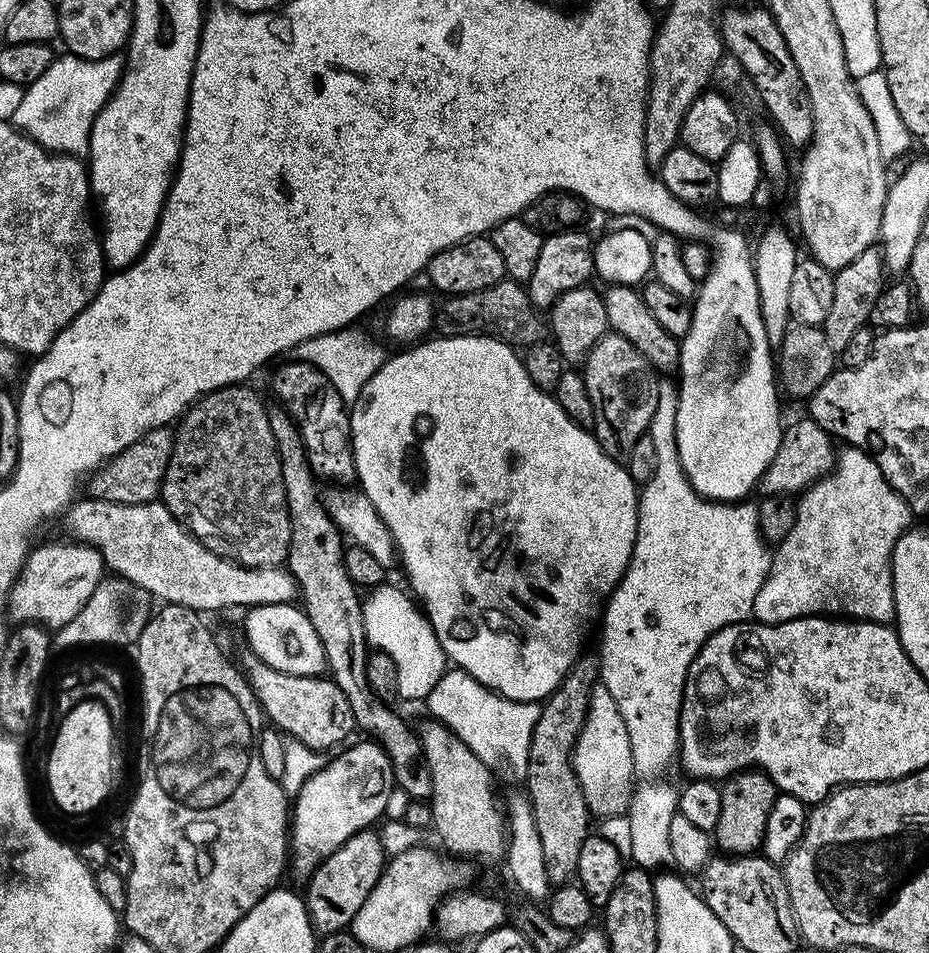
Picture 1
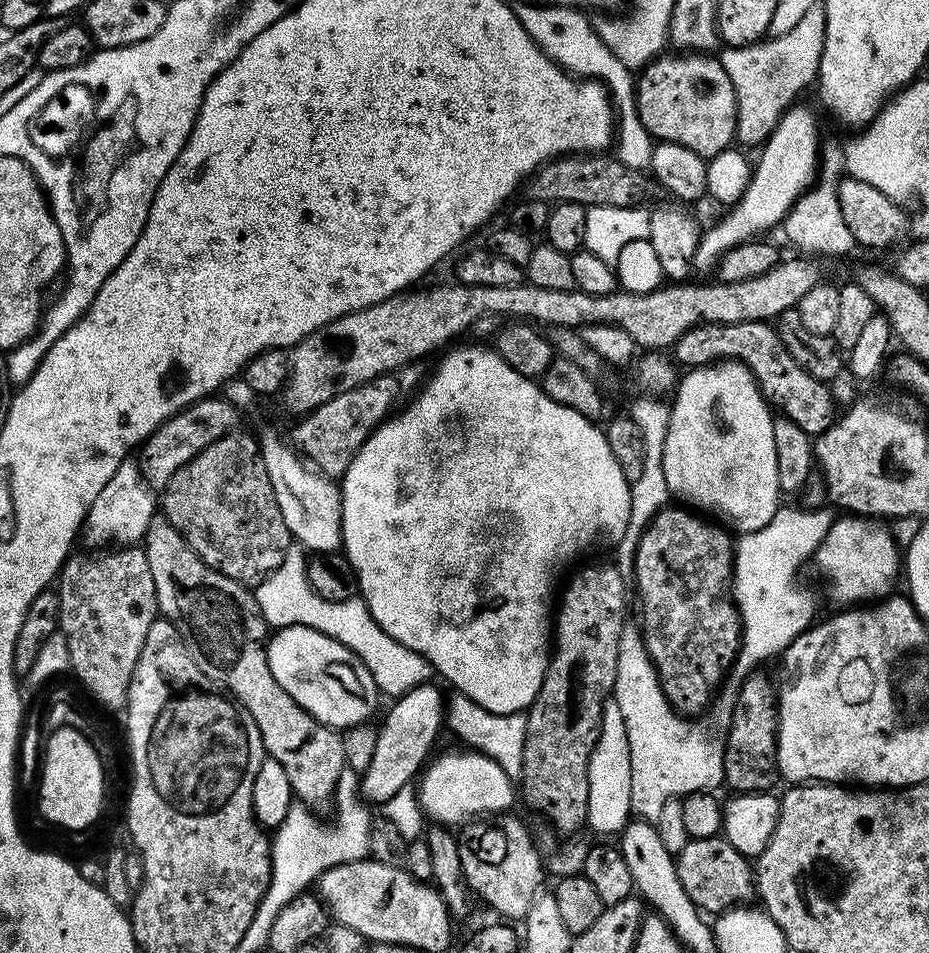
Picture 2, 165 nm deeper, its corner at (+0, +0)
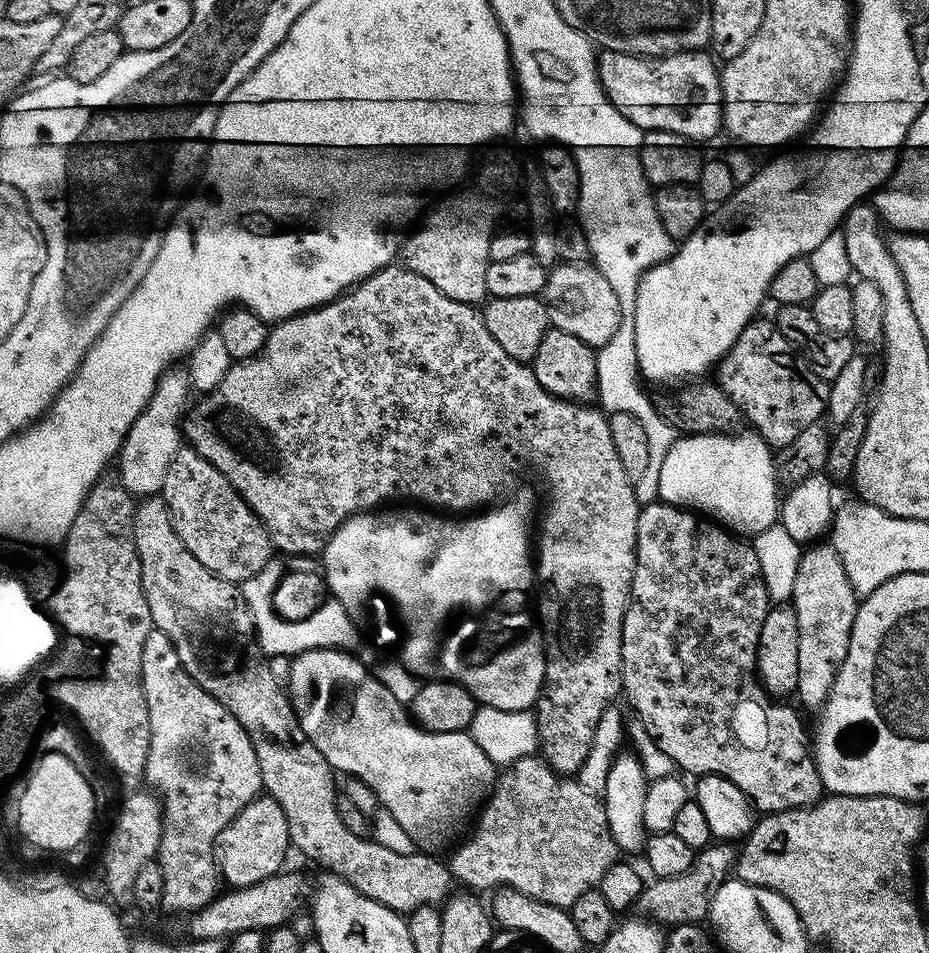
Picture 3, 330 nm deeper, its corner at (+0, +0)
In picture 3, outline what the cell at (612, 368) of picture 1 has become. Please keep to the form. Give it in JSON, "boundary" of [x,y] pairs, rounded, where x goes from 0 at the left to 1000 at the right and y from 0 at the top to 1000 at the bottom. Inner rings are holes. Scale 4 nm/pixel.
{"boundary":[[[637,275],[600,277],[591,284],[583,314],[590,323],[590,338],[593,343],[609,346],[609,350],[618,350],[618,355],[626,355],[626,359],[643,367],[652,359],[657,359],[657,355],[661,355],[668,336],[673,335],[657,296],[648,292],[648,288]]]}

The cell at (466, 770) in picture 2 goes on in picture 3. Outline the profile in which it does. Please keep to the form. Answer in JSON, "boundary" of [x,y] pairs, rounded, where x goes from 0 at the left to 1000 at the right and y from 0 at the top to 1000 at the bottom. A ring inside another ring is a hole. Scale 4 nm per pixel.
{"boundary":[[[340,680],[320,687],[313,694],[315,697],[314,702],[310,705],[310,714],[308,709],[308,725],[313,733],[314,743],[319,746],[321,758],[325,762],[329,774],[334,774],[334,779],[338,779],[338,783],[342,783],[342,787],[357,807],[363,811],[371,810],[371,815],[383,815],[394,825],[398,825],[398,828],[406,834],[408,847],[420,850],[420,854],[424,854],[425,860],[433,866],[433,871],[437,871],[437,875],[441,875],[449,891],[474,892],[469,890],[476,889],[498,867],[499,859],[504,855],[507,857],[525,838],[525,833],[529,831],[531,823],[534,822],[535,803],[530,802],[527,795],[523,795],[523,791],[519,791],[519,783],[515,783],[515,779],[510,779],[510,774],[503,767],[457,768],[437,746],[436,740],[431,739],[428,732],[424,732],[424,728],[420,728],[420,724],[416,724],[413,717],[398,704],[398,701],[395,701],[390,694],[382,693],[379,687],[378,683],[365,680]]]}

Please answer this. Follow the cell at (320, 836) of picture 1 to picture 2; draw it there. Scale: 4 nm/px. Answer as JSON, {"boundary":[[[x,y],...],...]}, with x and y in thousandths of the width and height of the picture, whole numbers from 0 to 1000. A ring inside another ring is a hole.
{"boundary":[[[468,717],[452,718],[436,730],[429,731],[418,747],[413,761],[409,760],[402,799],[390,811],[390,831],[394,836],[406,839],[412,846],[424,833],[428,833],[432,823],[443,823],[462,796],[461,788],[469,776],[474,764],[480,760],[480,730],[468,722]]]}

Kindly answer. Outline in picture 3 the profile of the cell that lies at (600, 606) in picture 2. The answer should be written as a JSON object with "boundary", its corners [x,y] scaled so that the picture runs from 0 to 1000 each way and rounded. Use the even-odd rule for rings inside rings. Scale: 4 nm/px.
{"boundary":[[[434,279],[408,281],[402,290],[395,290],[386,298],[374,303],[369,311],[363,311],[362,314],[356,315],[354,319],[348,319],[344,323],[333,323],[330,327],[322,327],[320,332],[313,332],[307,336],[294,339],[288,349],[286,363],[282,363],[280,370],[277,374],[271,374],[268,378],[255,378],[249,382],[245,385],[243,397],[239,397],[237,406],[223,412],[219,418],[215,418],[211,425],[209,424],[206,425],[205,431],[196,445],[196,453],[200,459],[201,465],[210,470],[213,476],[217,476],[217,481],[222,481],[230,489],[235,489],[235,493],[239,493],[239,497],[243,497],[243,502],[253,510],[254,515],[257,516],[263,525],[267,526],[267,530],[276,536],[281,548],[288,553],[288,559],[293,561],[294,572],[300,578],[302,575],[304,578],[311,579],[314,583],[332,583],[335,579],[340,579],[340,581],[348,580],[353,566],[366,555],[366,551],[371,550],[377,542],[382,541],[385,537],[408,534],[412,530],[409,528],[412,525],[420,524],[425,516],[431,520],[440,520],[443,525],[453,525],[456,528],[453,530],[460,531],[465,535],[481,535],[487,539],[504,539],[509,535],[520,534],[522,531],[537,526],[544,519],[541,516],[551,508],[551,495],[560,495],[563,491],[569,491],[575,498],[582,499],[586,503],[586,512],[590,515],[591,529],[587,531],[586,538],[582,541],[580,538],[579,541],[579,550],[581,546],[581,567],[579,562],[579,574],[575,579],[575,609],[579,614],[579,654],[586,669],[586,718],[581,722],[581,731],[575,740],[579,774],[581,775],[579,789],[583,796],[601,813],[616,816],[623,811],[626,800],[631,800],[631,791],[635,791],[635,783],[639,779],[639,766],[644,762],[645,753],[648,752],[651,745],[660,742],[662,735],[659,733],[663,729],[666,731],[670,726],[670,715],[667,711],[667,700],[670,699],[670,653],[676,639],[676,629],[680,622],[680,608],[682,607],[682,594],[685,593],[687,539],[691,532],[685,522],[682,506],[678,502],[674,502],[674,493],[670,493],[670,485],[665,482],[665,472],[661,472],[661,463],[657,460],[654,437],[645,427],[634,426],[633,424],[620,424],[616,420],[606,420],[588,409],[583,409],[579,397],[575,397],[572,385],[558,380],[553,376],[549,376],[549,371],[545,371],[545,367],[540,367],[540,363],[536,363],[536,358],[527,352],[527,346],[523,346],[523,338],[520,331],[509,320],[498,319],[480,308],[476,308],[476,304],[471,304],[471,300],[467,300],[467,296],[459,296],[459,292],[454,292],[454,288],[446,288],[440,281]]]}

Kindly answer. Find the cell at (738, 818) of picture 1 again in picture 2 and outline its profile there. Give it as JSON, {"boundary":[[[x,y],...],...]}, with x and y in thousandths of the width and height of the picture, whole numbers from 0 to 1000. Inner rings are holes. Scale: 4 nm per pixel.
{"boundary":[[[822,703],[808,705],[797,717],[797,726],[790,731],[787,740],[788,757],[781,765],[779,776],[779,823],[788,826],[792,833],[803,831],[825,831],[837,818],[837,803],[835,800],[835,773],[840,766],[840,740],[837,738],[837,718],[822,706]]]}

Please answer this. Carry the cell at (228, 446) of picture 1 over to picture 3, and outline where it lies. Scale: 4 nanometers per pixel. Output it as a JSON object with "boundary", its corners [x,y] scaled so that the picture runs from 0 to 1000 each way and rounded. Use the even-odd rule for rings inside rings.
{"boundary":[[[195,469],[187,485],[183,485],[174,519],[185,545],[185,555],[192,560],[192,565],[196,565],[200,577],[205,577],[205,581],[209,581],[209,586],[213,586],[213,590],[217,590],[222,598],[235,602],[235,607],[258,615],[263,609],[278,602],[295,583],[293,561],[288,559],[288,553],[281,548],[276,536],[267,530],[267,526],[254,515],[253,510],[243,502],[243,497],[239,497],[235,489],[217,481],[217,476],[213,476],[210,470]]]}

